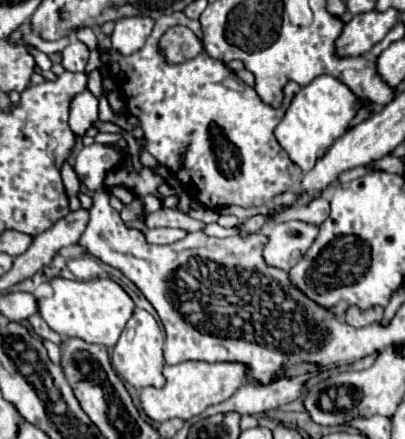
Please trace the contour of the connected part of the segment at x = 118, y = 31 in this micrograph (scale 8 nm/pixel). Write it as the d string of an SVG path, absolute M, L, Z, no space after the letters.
M133 17L133 19L121 19L121 23L115 23L115 29L111 33L113 51L121 55L131 55L139 51L145 45L145 39L153 31L153 19L145 17Z

